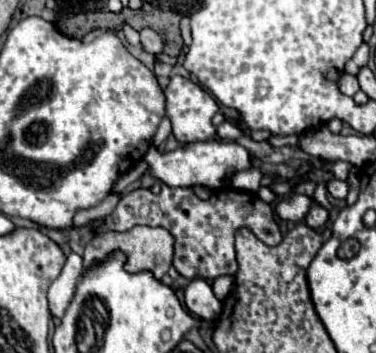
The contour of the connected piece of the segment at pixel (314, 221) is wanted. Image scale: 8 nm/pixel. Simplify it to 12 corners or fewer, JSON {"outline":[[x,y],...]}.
{"outline":[[313,200],[305,224],[321,228],[329,218],[327,208]]}

